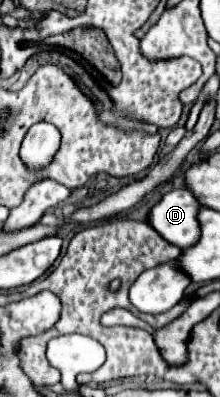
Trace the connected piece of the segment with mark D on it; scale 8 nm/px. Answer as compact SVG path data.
M172 189L150 209L148 223L166 239L170 245L188 249L200 237L200 225L196 213L200 203L186 189Z

